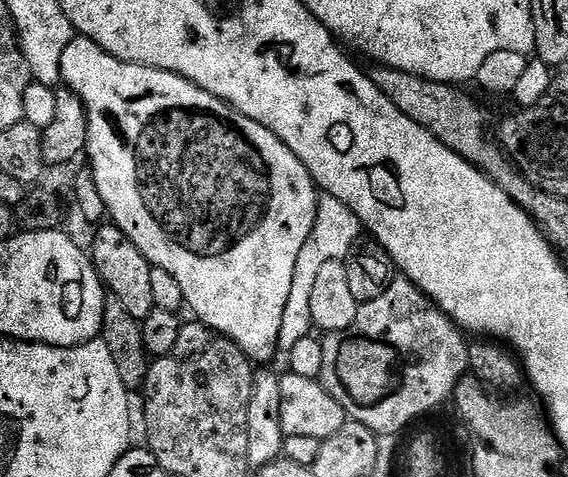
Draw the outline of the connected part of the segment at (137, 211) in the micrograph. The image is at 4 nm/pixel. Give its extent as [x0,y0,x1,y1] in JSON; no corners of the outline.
[61,35,319,362]

